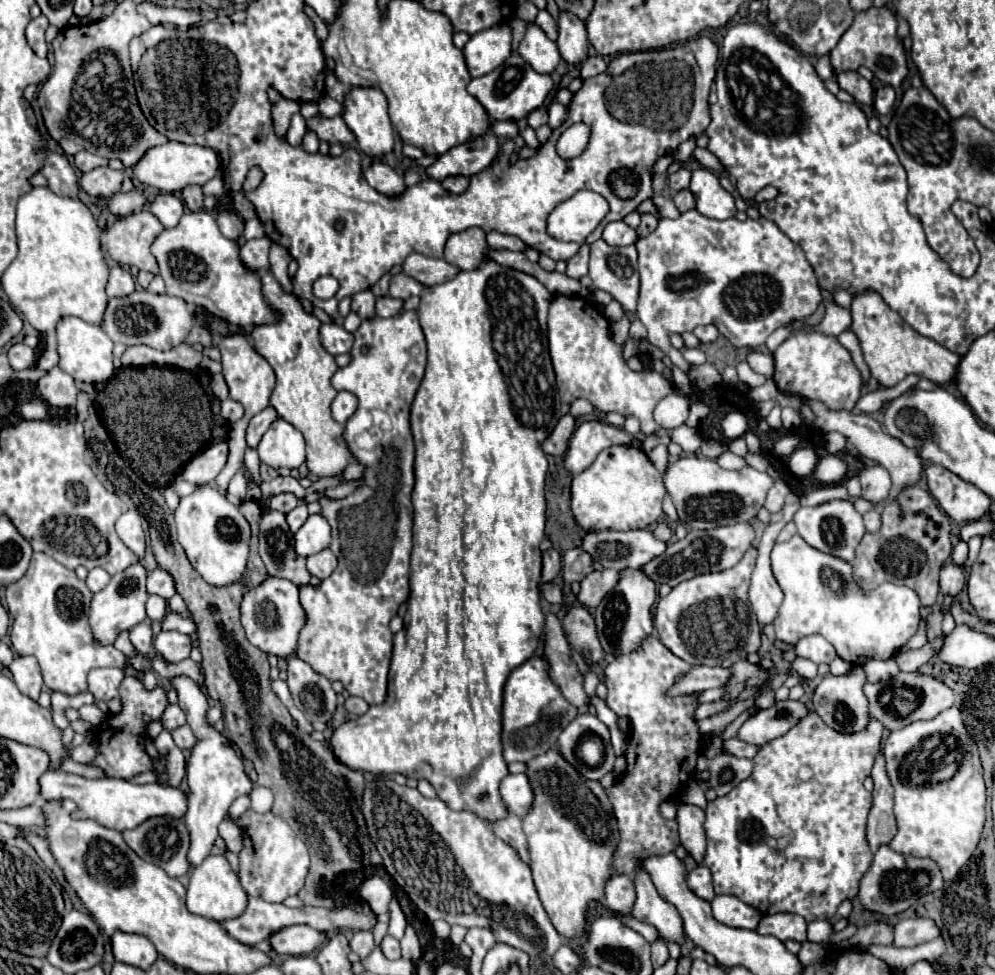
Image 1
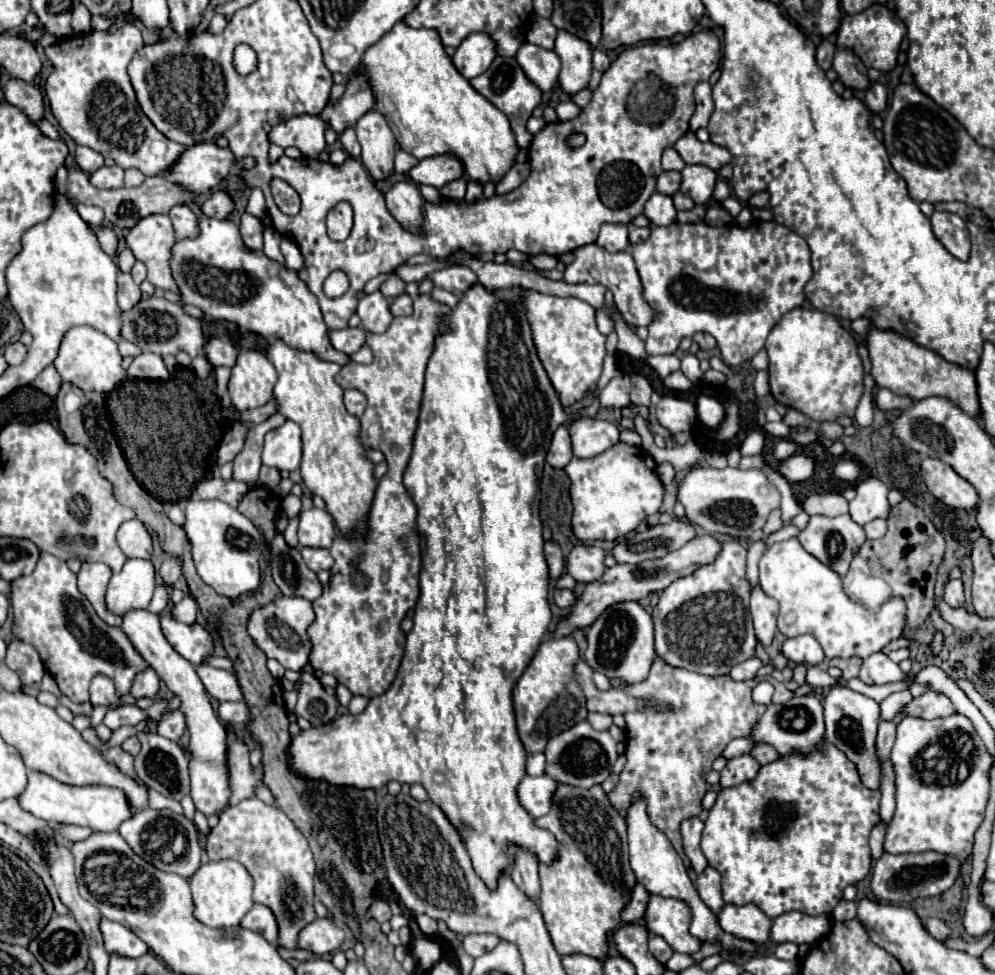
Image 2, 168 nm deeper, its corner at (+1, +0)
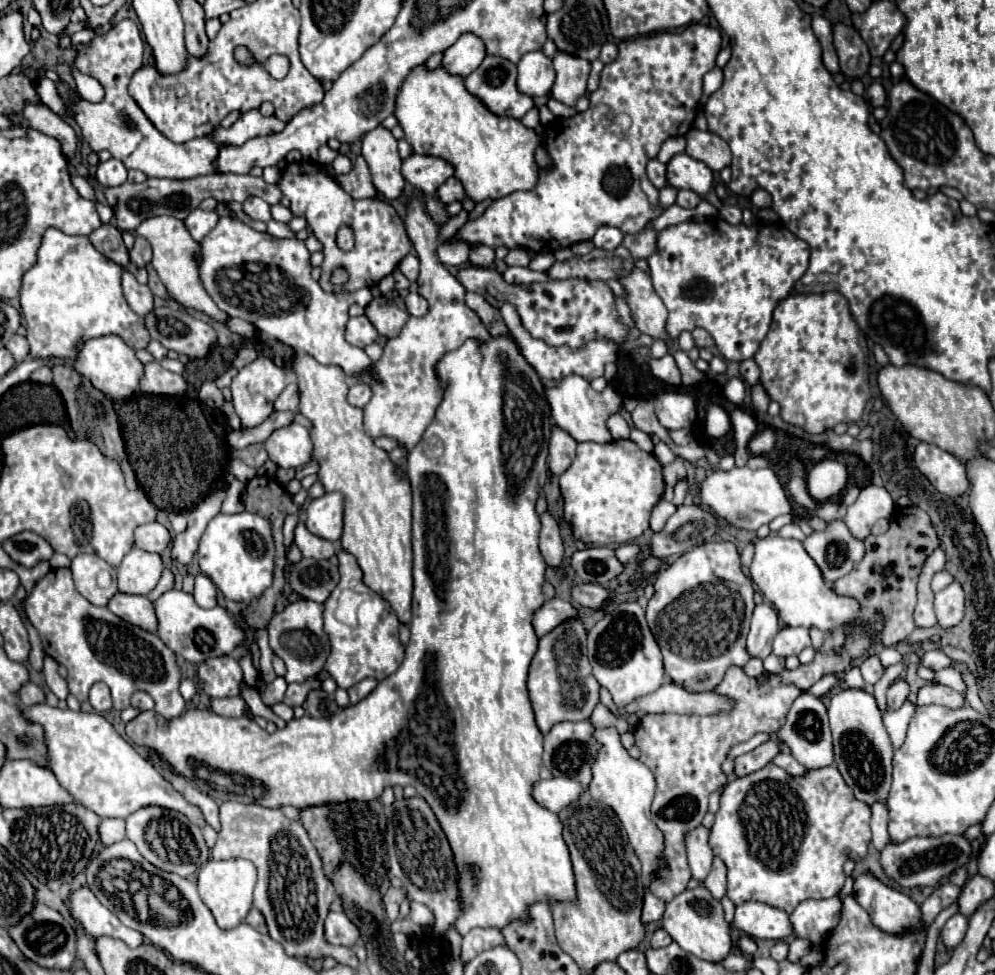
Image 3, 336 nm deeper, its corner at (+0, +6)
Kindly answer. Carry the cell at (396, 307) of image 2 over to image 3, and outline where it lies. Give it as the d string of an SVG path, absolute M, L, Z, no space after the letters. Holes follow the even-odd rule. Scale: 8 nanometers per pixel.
M413 288L409 290L409 294L405 296L405 308L411 316L423 316L427 312L427 302L419 296L419 292Z

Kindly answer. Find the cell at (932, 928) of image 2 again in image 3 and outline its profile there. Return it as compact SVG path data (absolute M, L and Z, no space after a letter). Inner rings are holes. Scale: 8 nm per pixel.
M953 914L953 916L945 922L945 926L943 926L943 930L941 930L941 936L943 936L945 946L947 946L947 948L955 948L955 946L963 940L965 930L967 930L967 918L965 918L963 914Z

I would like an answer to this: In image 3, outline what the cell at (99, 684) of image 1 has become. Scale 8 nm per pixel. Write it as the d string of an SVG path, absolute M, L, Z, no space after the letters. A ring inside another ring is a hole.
M95 682L91 692L89 692L89 702L97 712L105 712L111 710L111 692L109 686L105 686L105 682Z

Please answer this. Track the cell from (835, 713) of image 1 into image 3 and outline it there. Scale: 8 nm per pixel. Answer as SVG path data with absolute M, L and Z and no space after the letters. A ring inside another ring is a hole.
M855 688L841 690L829 700L829 722L833 732L837 768L843 774L845 782L853 788L855 798L867 802L869 806L875 800L887 800L887 794L891 788L893 746L885 732L881 710L873 694L867 694Z

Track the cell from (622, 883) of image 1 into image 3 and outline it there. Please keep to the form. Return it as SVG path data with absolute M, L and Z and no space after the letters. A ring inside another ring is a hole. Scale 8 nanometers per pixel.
M645 890L645 896L643 896L643 914L641 914L641 920L647 924L647 922L655 922L655 920L661 920L665 912L665 902L661 902L651 890Z

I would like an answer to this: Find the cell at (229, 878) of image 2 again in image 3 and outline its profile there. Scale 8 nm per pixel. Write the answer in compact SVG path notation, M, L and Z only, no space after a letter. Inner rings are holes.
M229 858L229 860L207 860L197 874L199 896L213 912L219 928L233 928L245 920L253 902L253 888L257 882L257 868L253 862L245 858Z

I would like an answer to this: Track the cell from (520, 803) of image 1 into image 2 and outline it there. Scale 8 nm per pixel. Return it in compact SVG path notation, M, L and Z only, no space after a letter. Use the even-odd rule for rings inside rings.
M524 776L518 786L520 804L528 810L530 816L540 818L550 812L552 798L556 792L556 780L550 776Z

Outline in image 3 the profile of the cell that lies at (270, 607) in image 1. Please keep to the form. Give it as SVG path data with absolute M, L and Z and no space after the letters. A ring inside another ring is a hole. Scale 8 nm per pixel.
M295 600L285 604L281 612L275 612L269 620L269 646L285 662L287 682L305 682L307 678L319 674L329 656L329 638L323 632L323 606L309 600Z

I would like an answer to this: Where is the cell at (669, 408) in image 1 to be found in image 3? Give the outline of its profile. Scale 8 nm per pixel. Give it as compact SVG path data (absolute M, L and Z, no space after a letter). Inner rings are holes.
M663 392L655 398L655 414L667 430L689 428L697 416L695 402L683 392Z

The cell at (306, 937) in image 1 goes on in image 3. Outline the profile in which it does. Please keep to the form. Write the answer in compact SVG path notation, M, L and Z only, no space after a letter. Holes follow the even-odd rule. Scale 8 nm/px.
M329 912L325 920L325 940L329 944L353 946L359 940L359 930L343 912Z

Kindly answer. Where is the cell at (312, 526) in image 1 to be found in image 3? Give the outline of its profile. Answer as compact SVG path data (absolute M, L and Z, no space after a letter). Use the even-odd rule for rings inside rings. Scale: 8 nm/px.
M339 492L323 494L305 508L305 526L325 540L339 540L343 532L343 498Z

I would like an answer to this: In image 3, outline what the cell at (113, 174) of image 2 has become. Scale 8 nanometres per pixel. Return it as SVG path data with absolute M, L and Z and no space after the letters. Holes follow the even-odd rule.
M111 158L111 160L101 162L97 166L95 178L103 186L121 186L127 180L127 168L125 168L125 164L121 160Z

